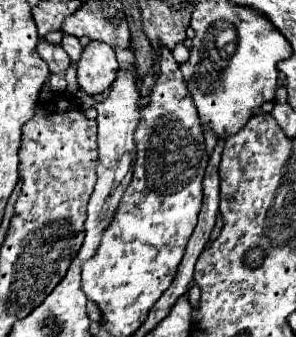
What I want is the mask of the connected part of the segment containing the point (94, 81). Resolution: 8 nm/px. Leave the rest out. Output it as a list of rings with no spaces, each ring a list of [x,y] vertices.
[[[90,42],[76,64],[78,86],[90,96],[96,96],[112,86],[118,74],[118,60],[110,46],[102,42]]]

